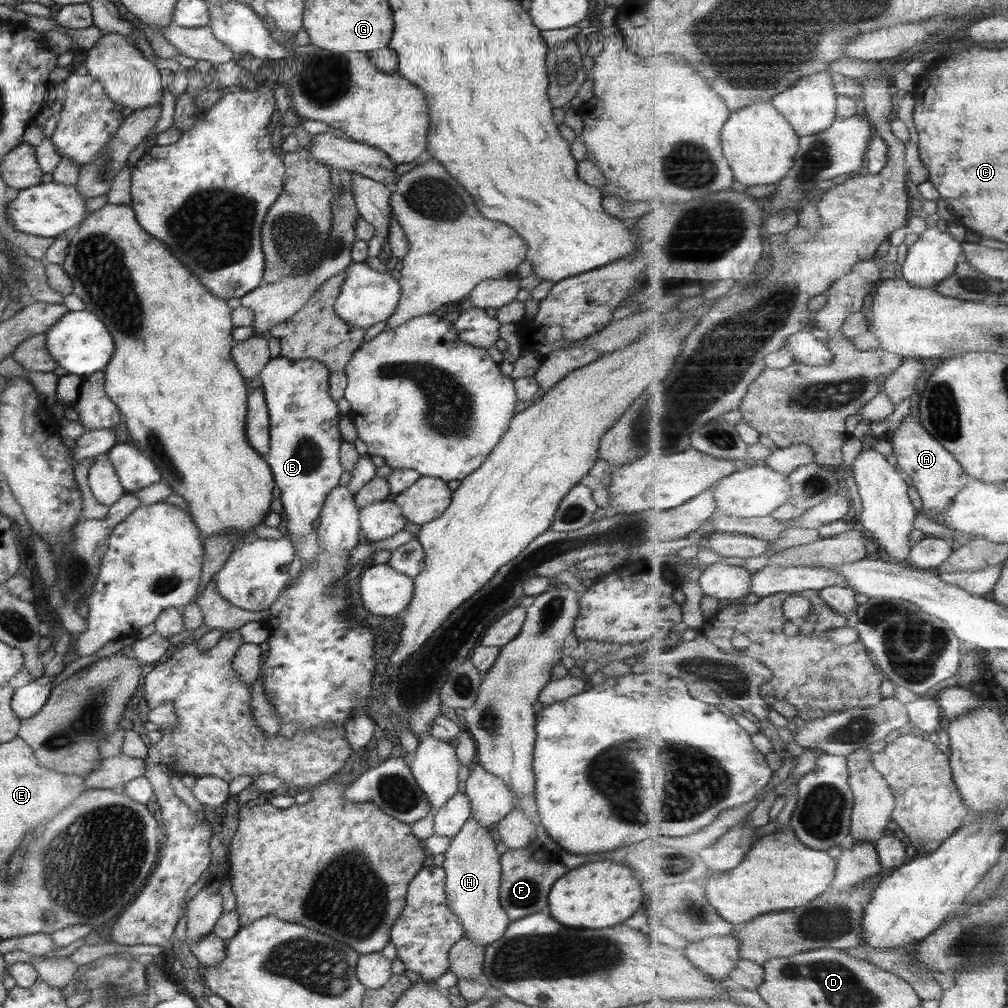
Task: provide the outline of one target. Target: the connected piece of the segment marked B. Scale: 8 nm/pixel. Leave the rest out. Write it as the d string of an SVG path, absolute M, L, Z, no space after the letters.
M278 356L270 358L258 376L268 410L269 442L264 461L269 465L274 485L279 488L294 554L302 566L308 566L320 552L313 522L319 518L326 494L343 474L338 459L343 439L337 431L341 415L328 393L330 372L316 360L289 360Z

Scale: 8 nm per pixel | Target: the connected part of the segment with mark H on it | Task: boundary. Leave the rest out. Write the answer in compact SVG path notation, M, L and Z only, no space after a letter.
M476 818L465 819L457 834L450 839L441 865L444 869L444 891L450 911L461 921L464 936L476 945L491 944L507 928L510 920L501 908L498 899L500 887L500 854L487 827L482 827Z

